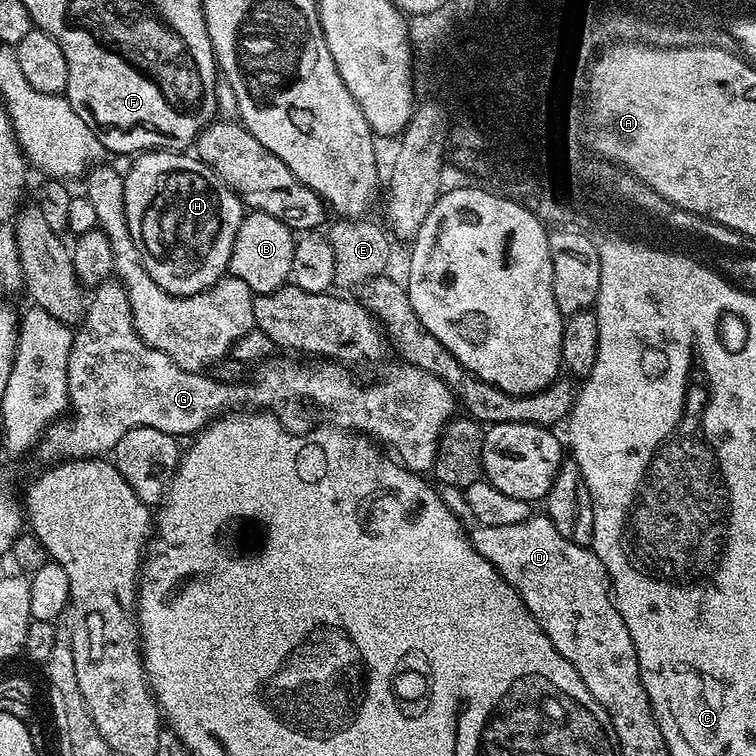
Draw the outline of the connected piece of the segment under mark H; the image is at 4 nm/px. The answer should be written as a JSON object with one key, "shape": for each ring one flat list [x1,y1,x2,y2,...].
{"shape":[[180,150,142,152,123,173,126,222,140,247,146,274,172,296,205,292,224,279,246,205,195,155]]}

